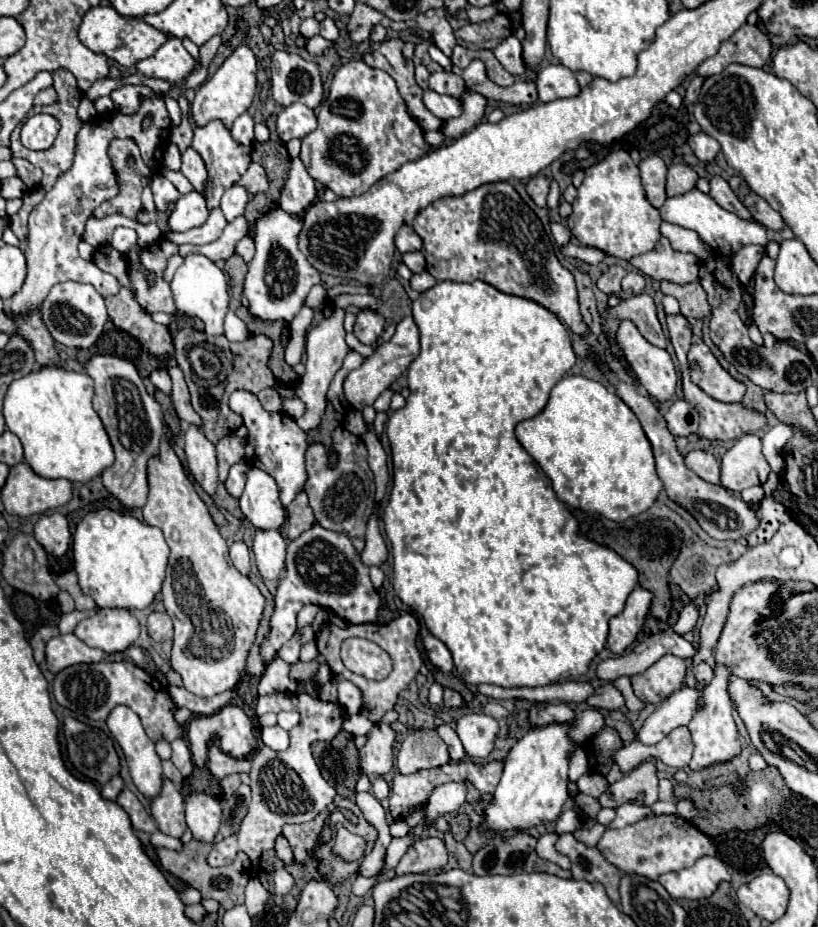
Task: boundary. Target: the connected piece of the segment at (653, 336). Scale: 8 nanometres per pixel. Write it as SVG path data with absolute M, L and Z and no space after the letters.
M637 294L637 296L629 296L625 300L621 300L619 306L609 308L605 312L605 330L609 334L609 338L613 338L613 326L617 326L623 318L629 318L635 322L635 326L639 328L639 332L643 334L643 338L647 338L653 346L665 348L665 334L661 330L661 324L657 320L657 308L655 302L649 294Z

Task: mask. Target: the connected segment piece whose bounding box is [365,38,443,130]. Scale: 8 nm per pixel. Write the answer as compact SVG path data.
M389 38L375 46L369 54L365 54L365 64L371 68L385 70L399 86L399 92L415 120L425 130L441 130L443 120L437 118L427 106L423 104L423 90L415 82L413 76L413 60L403 56L403 40L401 38Z

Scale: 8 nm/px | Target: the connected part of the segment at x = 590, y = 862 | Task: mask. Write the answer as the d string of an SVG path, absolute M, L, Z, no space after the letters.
M561 834L557 844L557 852L569 856L571 860L571 872L575 880L585 880L585 882L599 882L605 886L607 896L619 904L619 878L621 872L609 864L603 854L597 848L585 846L579 842L573 834Z

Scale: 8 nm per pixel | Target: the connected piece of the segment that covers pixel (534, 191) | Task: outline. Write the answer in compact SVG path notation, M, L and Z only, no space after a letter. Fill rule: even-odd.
M535 176L527 182L527 194L539 208L547 208L547 194L549 194L549 180L545 176Z

